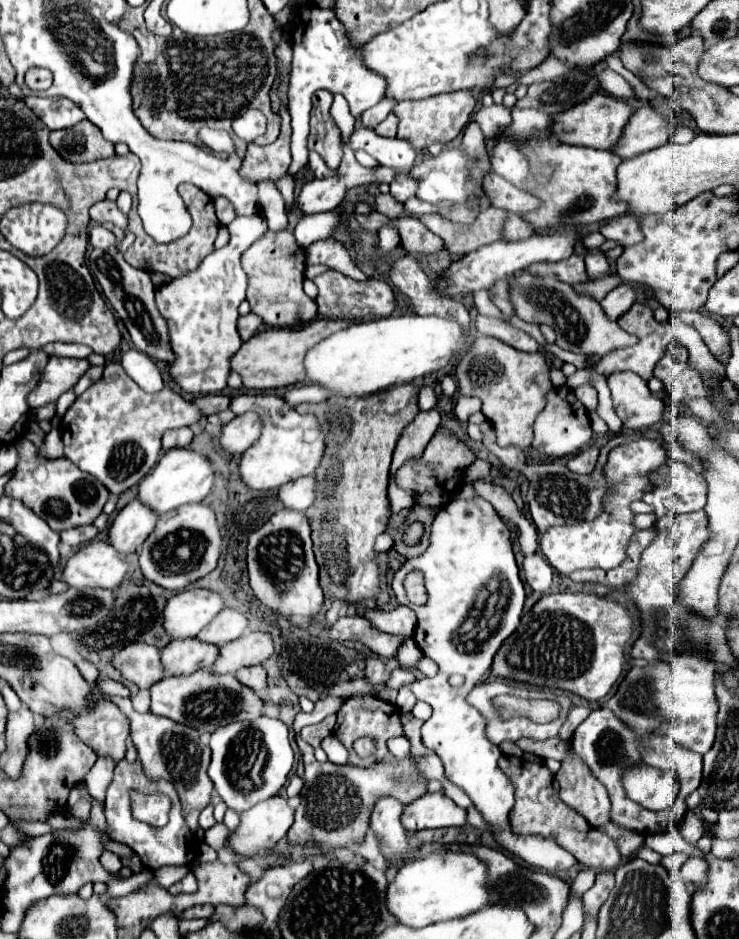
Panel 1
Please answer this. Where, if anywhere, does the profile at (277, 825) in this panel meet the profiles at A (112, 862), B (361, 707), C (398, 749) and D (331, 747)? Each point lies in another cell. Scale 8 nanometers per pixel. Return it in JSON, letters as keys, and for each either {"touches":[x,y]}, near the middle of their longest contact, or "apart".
{"A":"apart","B":"apart","C":"apart","D":"apart"}

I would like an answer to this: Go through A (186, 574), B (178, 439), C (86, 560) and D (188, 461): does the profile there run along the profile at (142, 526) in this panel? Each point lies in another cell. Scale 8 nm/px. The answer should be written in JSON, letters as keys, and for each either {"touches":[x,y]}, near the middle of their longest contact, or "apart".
{"A":{"touches":[149,535]},"B":"apart","C":{"touches":[118,550]},"D":{"touches":[148,505]}}

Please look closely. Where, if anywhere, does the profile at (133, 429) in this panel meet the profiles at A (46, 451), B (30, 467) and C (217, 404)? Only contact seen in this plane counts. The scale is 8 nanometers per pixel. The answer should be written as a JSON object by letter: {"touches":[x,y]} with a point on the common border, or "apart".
{"A":{"touches":[62,441]},"B":{"touches":[88,472]},"C":{"touches":[197,408]}}

